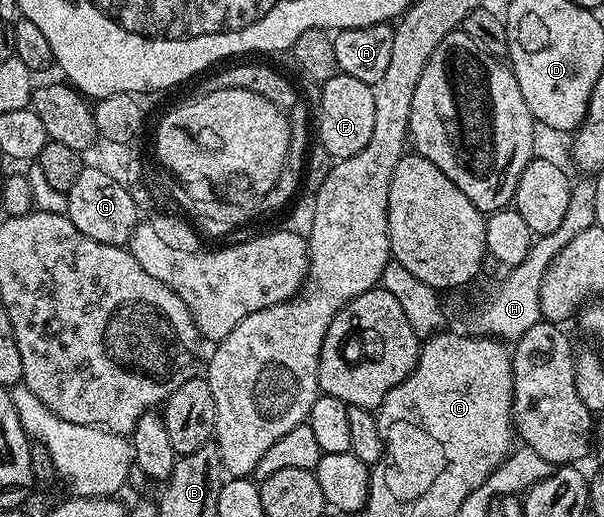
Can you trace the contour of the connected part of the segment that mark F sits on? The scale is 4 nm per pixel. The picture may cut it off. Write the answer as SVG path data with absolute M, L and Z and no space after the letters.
M337 72L319 87L320 111L314 114L314 130L320 133L319 145L330 152L334 160L349 158L366 148L370 135L374 133L374 92L372 87L354 76Z

